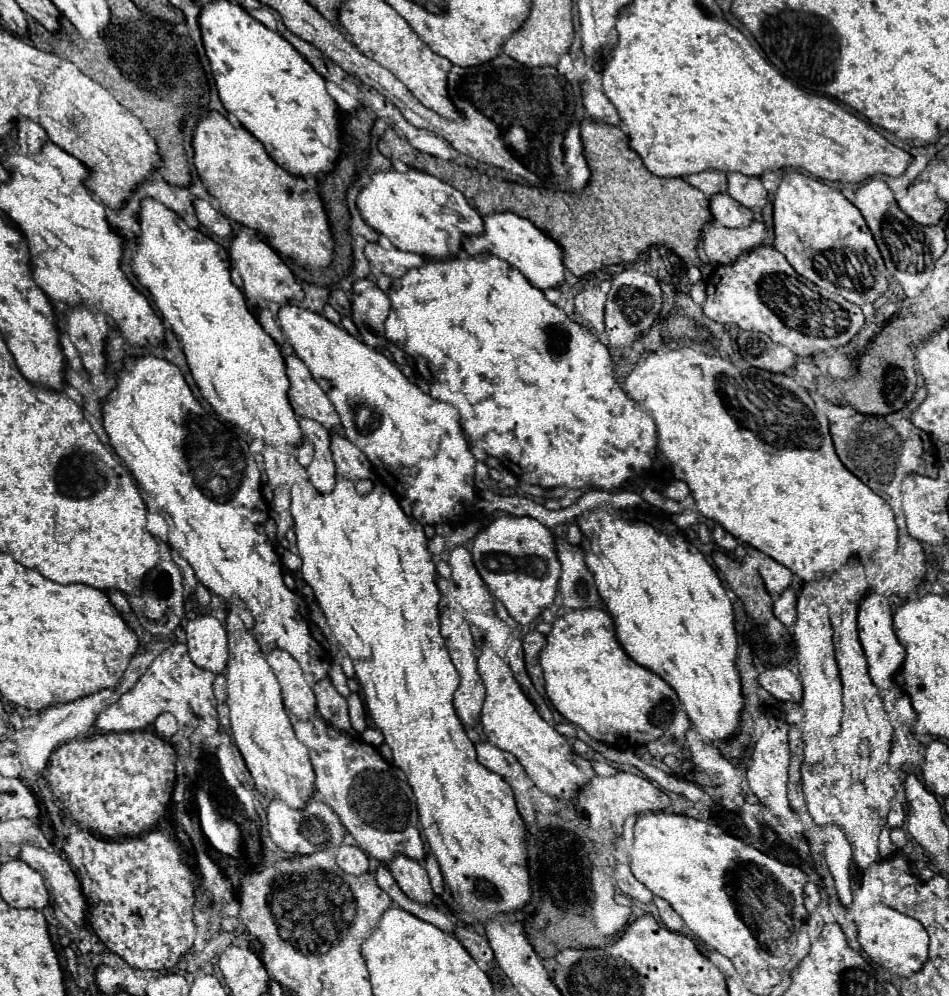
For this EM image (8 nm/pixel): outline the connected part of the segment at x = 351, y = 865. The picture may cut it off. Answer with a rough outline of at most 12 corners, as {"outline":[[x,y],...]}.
{"outline":[[359,846],[335,848],[339,868],[347,874],[369,870],[369,856]]}

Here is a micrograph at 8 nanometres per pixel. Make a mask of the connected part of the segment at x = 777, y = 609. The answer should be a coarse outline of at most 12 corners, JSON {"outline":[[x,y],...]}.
{"outline":[[795,594],[771,596],[775,616],[785,626],[795,624]]}

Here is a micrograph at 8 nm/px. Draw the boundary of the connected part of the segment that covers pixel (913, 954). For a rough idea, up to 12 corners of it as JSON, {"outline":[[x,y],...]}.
{"outline":[[885,904],[861,912],[861,948],[907,976],[927,960],[927,932]]}

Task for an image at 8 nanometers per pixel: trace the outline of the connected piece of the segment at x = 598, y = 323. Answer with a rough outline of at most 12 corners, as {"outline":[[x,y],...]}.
{"outline":[[597,286],[575,296],[577,314],[597,332],[605,330],[605,296]]}

